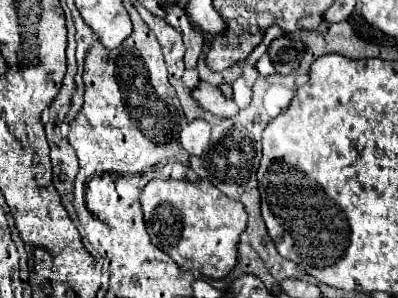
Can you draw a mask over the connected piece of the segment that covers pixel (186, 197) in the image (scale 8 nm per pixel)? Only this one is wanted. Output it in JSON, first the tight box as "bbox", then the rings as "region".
{"bbox":[140,179,246,279],"region":[[[152,179],[140,197],[144,221],[152,243],[168,253],[182,271],[194,271],[204,277],[224,279],[236,265],[238,237],[246,229],[246,209],[226,197],[212,183]]]}

